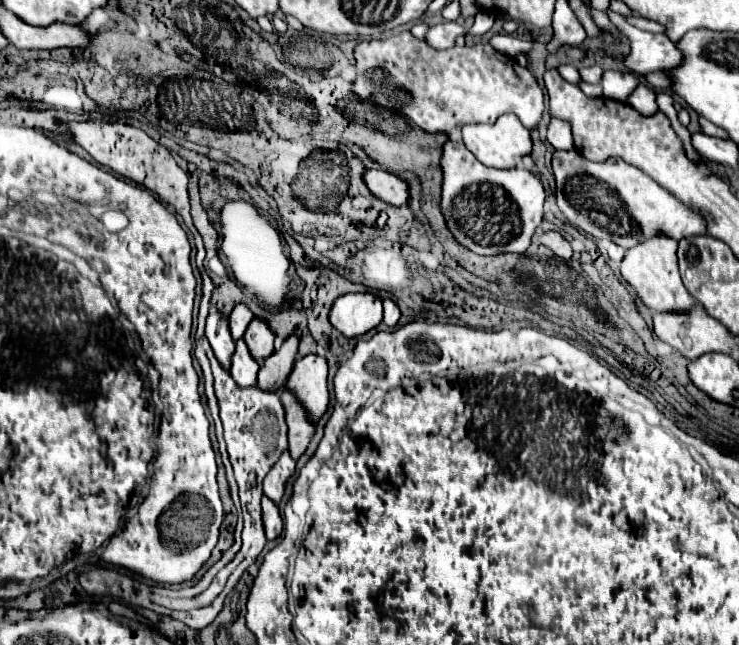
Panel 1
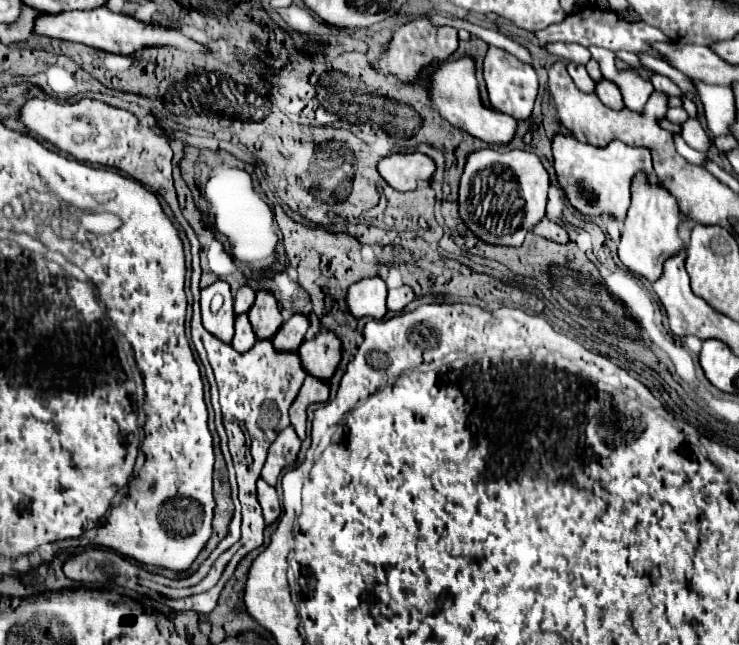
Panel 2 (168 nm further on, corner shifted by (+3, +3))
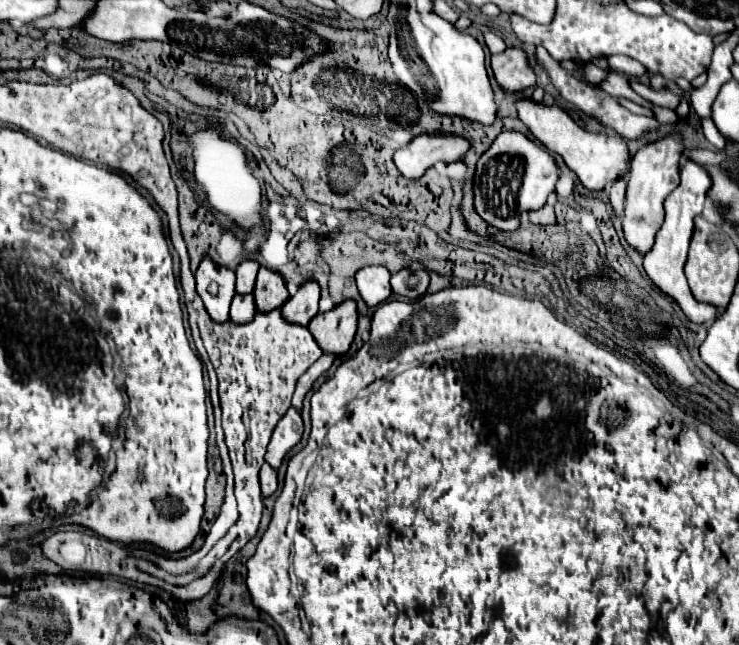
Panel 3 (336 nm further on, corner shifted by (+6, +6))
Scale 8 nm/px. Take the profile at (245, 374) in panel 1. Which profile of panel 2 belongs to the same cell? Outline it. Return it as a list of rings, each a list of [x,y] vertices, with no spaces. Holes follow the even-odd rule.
[[[238,314],[236,316],[236,334],[232,338],[232,346],[238,350],[238,352],[246,352],[254,346],[256,342],[256,334],[250,326],[250,320],[248,320],[248,314]]]

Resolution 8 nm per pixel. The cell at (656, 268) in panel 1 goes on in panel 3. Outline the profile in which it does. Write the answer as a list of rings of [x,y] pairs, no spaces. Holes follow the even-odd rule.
[[[673,133],[667,139],[651,143],[637,151],[631,159],[631,171],[627,177],[627,205],[623,217],[623,235],[627,245],[631,245],[641,255],[647,255],[655,243],[655,235],[663,223],[663,201],[679,183],[679,161],[681,161],[681,139]]]

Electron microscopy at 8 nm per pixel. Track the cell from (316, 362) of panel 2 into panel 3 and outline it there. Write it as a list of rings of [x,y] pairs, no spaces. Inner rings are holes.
[[[351,301],[337,305],[327,313],[319,313],[309,321],[309,331],[323,353],[335,357],[347,353],[357,331],[357,309]]]

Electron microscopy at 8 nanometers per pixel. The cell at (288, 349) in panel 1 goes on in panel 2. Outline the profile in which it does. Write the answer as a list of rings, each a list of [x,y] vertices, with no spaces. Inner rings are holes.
[[[294,314],[290,320],[286,320],[280,326],[276,336],[272,338],[274,348],[276,350],[284,350],[284,352],[298,350],[302,340],[304,340],[304,334],[306,334],[308,326],[310,326],[310,320],[308,320],[306,314]]]

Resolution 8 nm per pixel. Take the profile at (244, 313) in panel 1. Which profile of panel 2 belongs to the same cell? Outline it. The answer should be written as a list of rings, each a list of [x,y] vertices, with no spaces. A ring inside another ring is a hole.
[[[242,286],[236,292],[236,298],[234,298],[234,310],[236,310],[236,314],[248,312],[252,304],[254,304],[254,290],[250,286]]]

